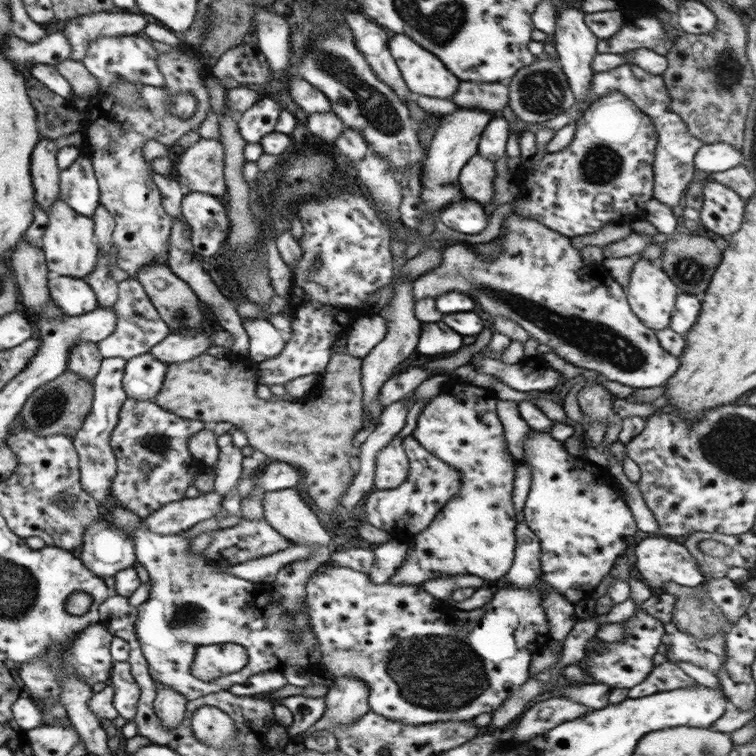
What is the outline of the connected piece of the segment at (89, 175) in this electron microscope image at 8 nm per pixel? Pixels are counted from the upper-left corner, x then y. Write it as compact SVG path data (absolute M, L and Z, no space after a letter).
M79 156L59 176L59 198L72 210L91 217L102 202L102 191L94 164L86 156Z

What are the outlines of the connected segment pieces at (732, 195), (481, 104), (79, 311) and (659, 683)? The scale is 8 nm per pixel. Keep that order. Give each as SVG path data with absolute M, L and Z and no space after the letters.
M708 181L703 186L702 198L699 222L706 230L727 238L741 227L746 200L731 188Z
M460 81L456 94L450 100L464 109L502 111L509 106L509 88L508 84L502 81L492 83Z
M50 275L47 287L54 302L67 316L80 316L99 306L97 296L86 279Z
M665 660L653 667L650 674L636 686L629 689L628 697L642 698L657 692L676 690L677 688L692 688L696 681L684 673L674 661Z

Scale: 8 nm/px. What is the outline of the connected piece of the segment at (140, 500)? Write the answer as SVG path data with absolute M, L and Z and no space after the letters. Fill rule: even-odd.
M128 397L119 415L118 428L111 437L119 471L112 482L108 506L126 507L144 519L165 504L182 500L186 488L194 484L196 474L207 467L197 461L188 448L188 439L205 425L198 420L180 418L153 401ZM144 464L151 468L148 475L141 471Z

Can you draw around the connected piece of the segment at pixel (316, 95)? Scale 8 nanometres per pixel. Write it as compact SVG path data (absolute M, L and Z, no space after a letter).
M290 75L288 90L292 100L308 115L315 112L333 112L330 101L325 97L325 94L298 75Z

